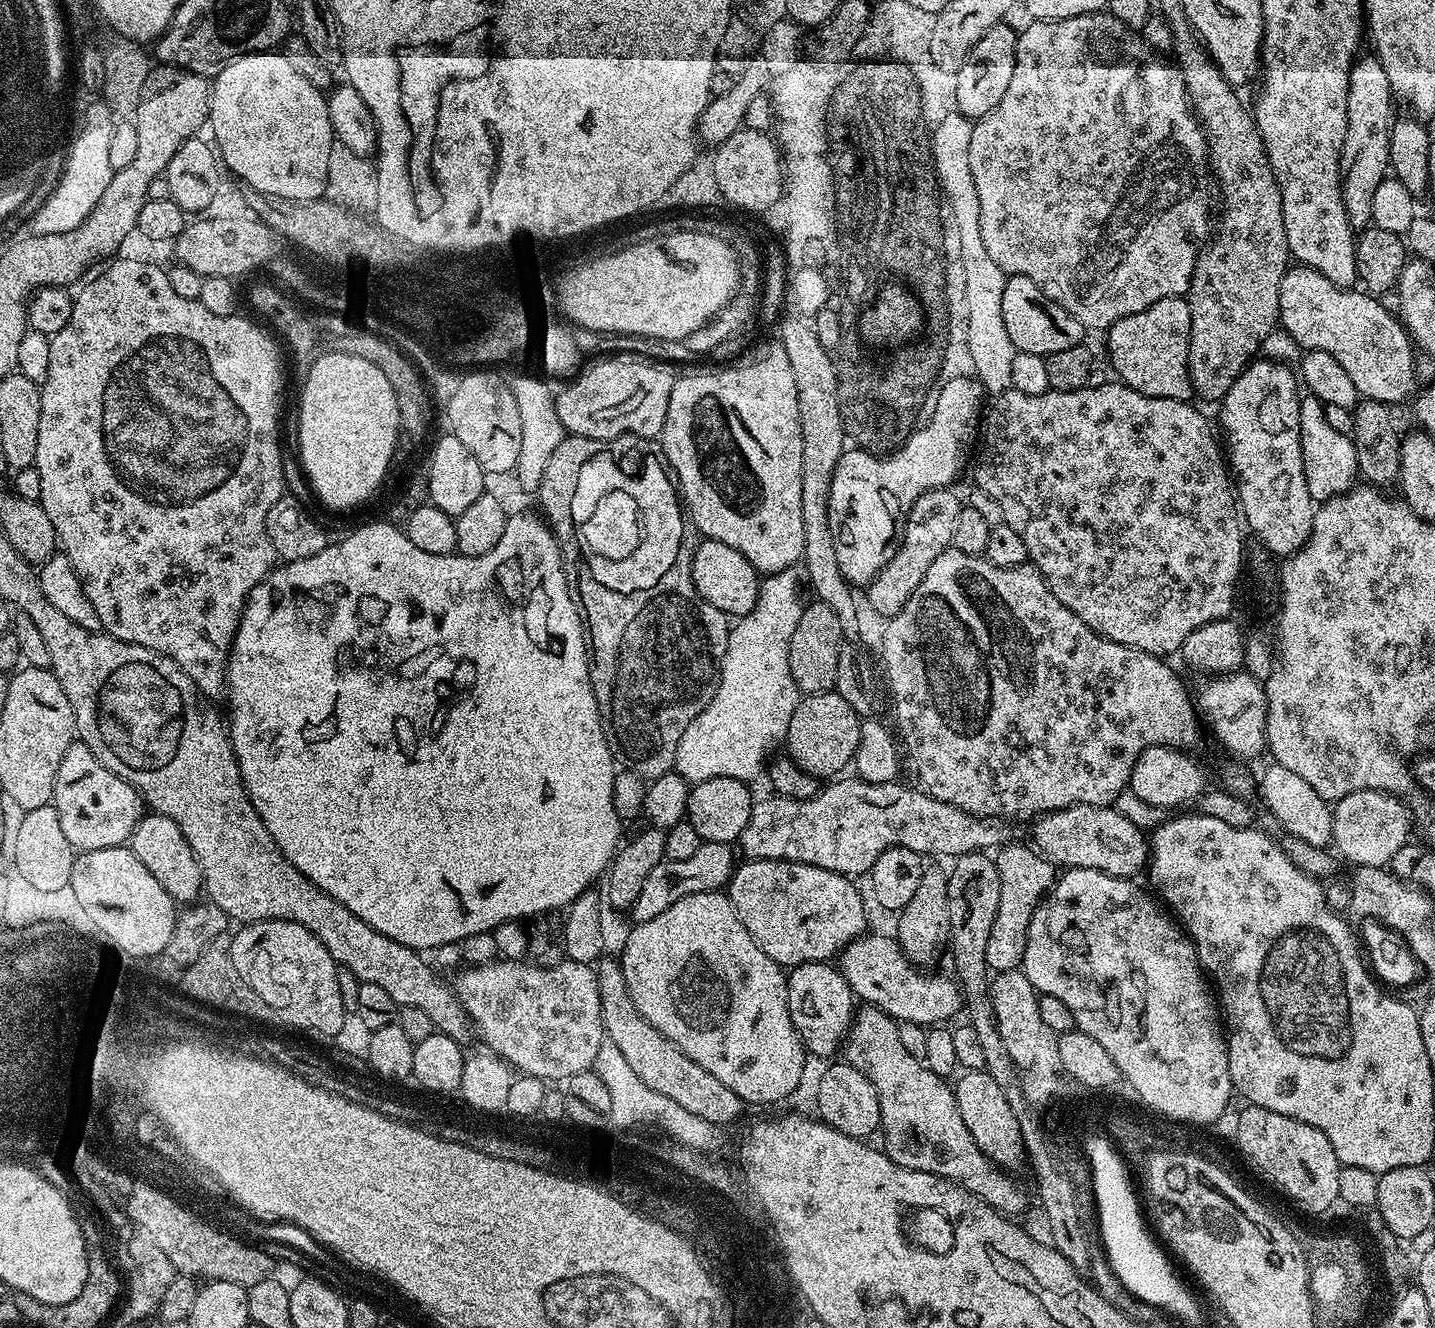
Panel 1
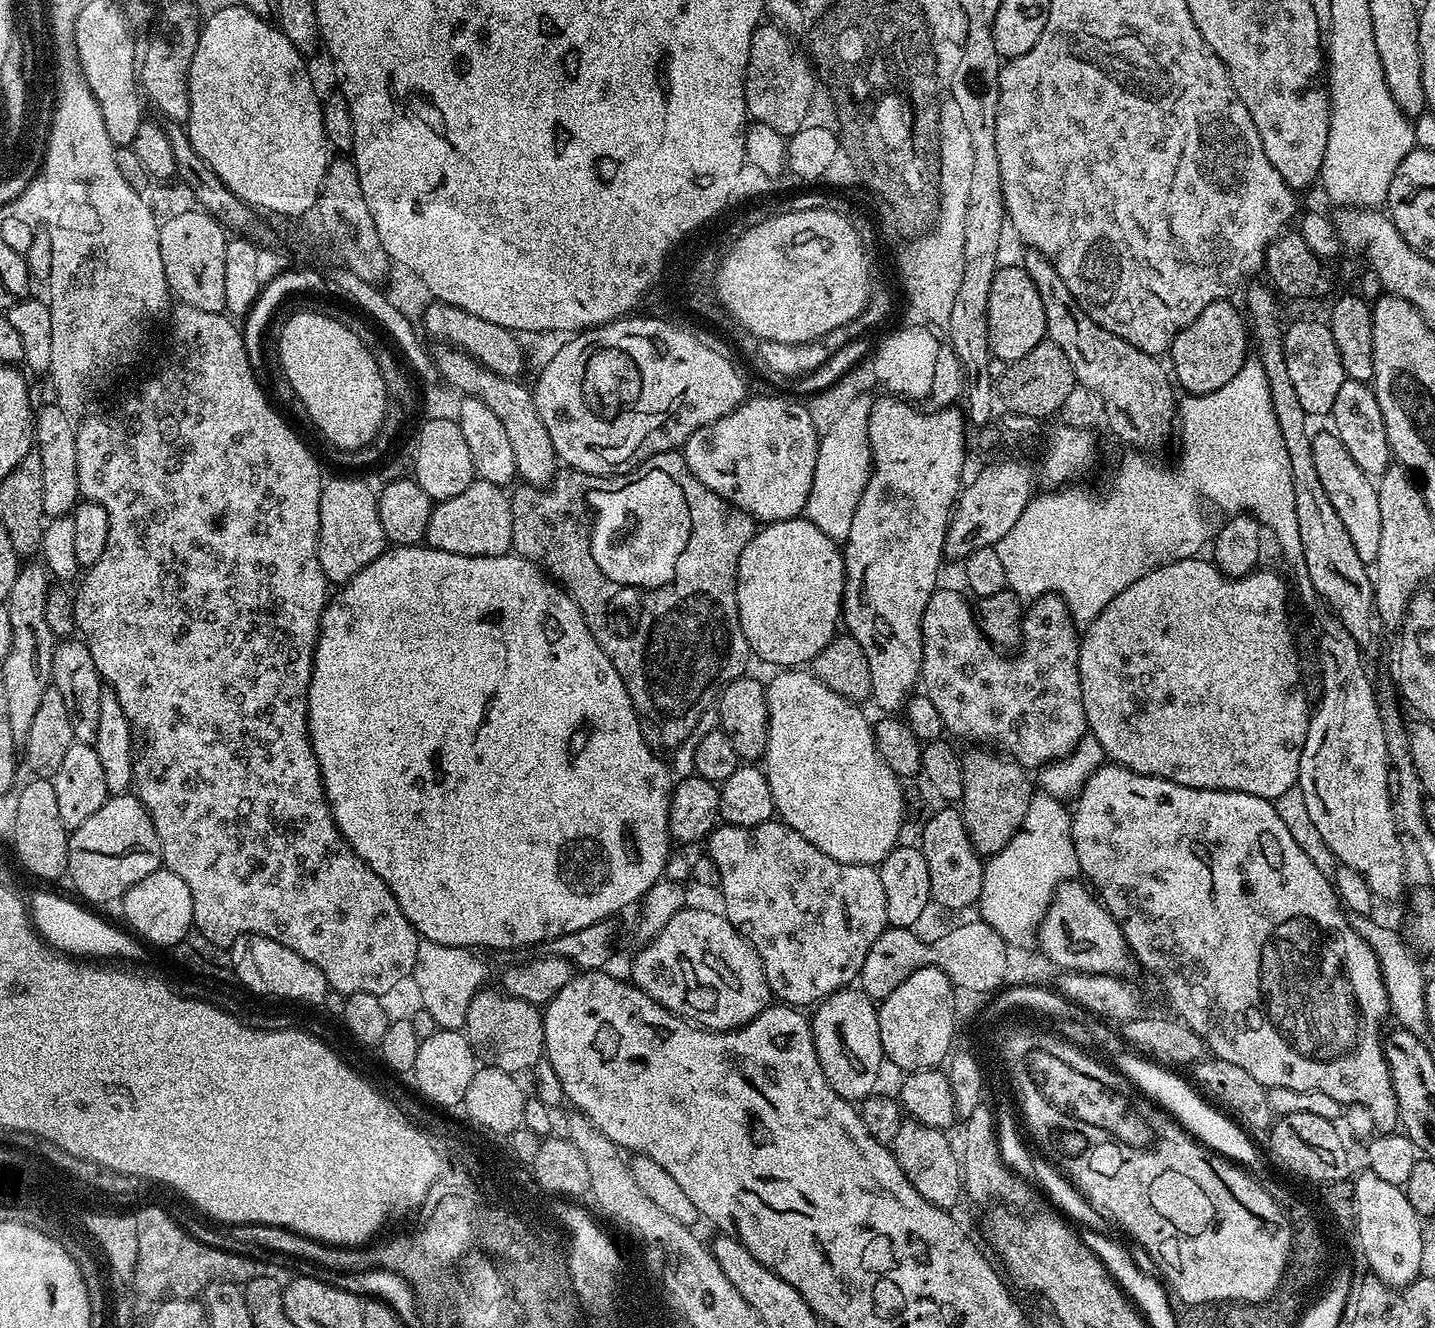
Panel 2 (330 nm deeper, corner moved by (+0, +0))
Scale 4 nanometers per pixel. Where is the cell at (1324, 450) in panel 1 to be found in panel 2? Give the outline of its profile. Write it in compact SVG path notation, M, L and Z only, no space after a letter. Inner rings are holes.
M1335 431L1315 433L1312 436L1314 452L1314 470L1318 470L1318 479L1326 490L1326 498L1330 498L1334 510L1338 510L1338 518L1342 518L1342 526L1346 526L1346 534L1350 534L1350 542L1354 542L1354 550L1358 550L1358 558L1369 566L1375 565L1378 558L1378 542L1382 539L1382 513L1378 511L1378 494L1373 477L1367 476L1350 458L1346 446L1336 436Z

